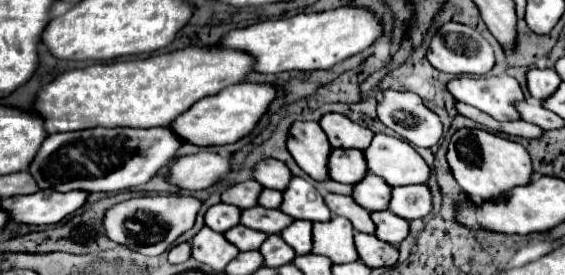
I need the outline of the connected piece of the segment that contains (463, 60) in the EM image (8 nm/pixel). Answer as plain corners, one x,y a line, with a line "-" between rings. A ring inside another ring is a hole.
449,21
437,29
437,33
433,35
433,39
429,43
427,59
435,69
439,69
443,73
451,73
451,75
485,75
495,65
491,45
471,27
453,23
453,21
-
461,69
469,69
469,71
461,71

